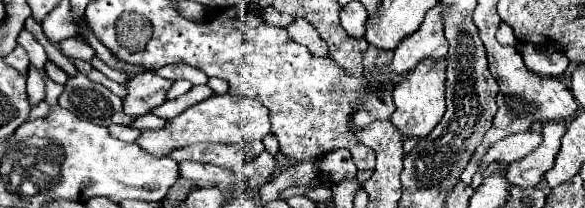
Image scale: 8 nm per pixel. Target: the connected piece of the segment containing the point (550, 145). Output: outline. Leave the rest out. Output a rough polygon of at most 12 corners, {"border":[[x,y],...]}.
{"border":[[565,120],[543,124],[543,142],[509,164],[507,180],[537,186],[553,166]]}

